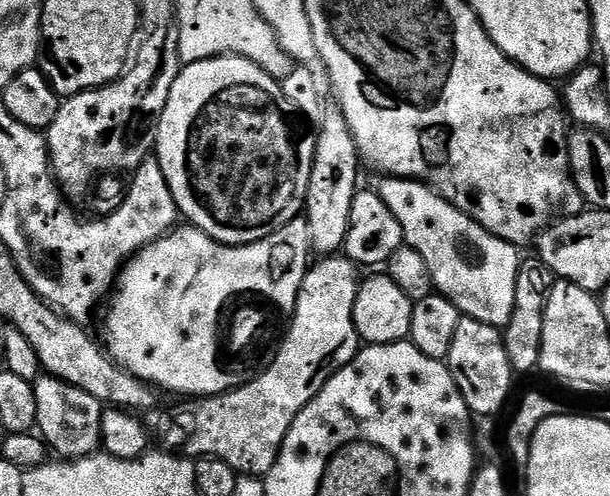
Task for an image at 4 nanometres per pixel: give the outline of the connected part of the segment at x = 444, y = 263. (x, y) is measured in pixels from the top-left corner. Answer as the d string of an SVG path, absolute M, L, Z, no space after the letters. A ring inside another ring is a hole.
M384 176L377 192L381 199L397 215L397 223L401 223L401 231L406 245L418 251L421 259L429 263L429 275L432 286L442 296L450 299L464 317L472 317L481 323L489 323L496 327L505 327L513 315L515 296L517 295L517 275L521 264L520 250L507 241L502 241L485 227L478 225L467 213L462 213L453 203L446 201L443 196L430 185L422 181L411 181L407 177Z

